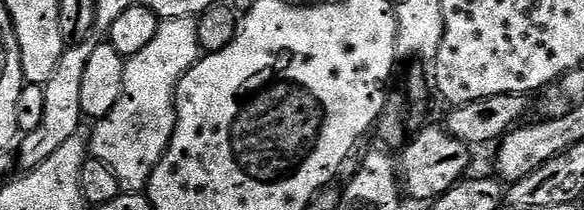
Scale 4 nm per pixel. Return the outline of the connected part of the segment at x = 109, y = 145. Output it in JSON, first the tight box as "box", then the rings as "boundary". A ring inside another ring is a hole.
{"box":[91,16,201,194],"boundary":[[[193,16],[163,20],[157,34],[141,54],[133,54],[127,60],[125,82],[123,83],[121,98],[109,114],[94,123],[93,138],[91,140],[92,157],[112,169],[118,180],[119,189],[125,194],[142,193],[148,178],[157,162],[167,152],[168,144],[175,129],[175,90],[179,80],[201,58],[201,49],[198,42],[198,19]]]}

